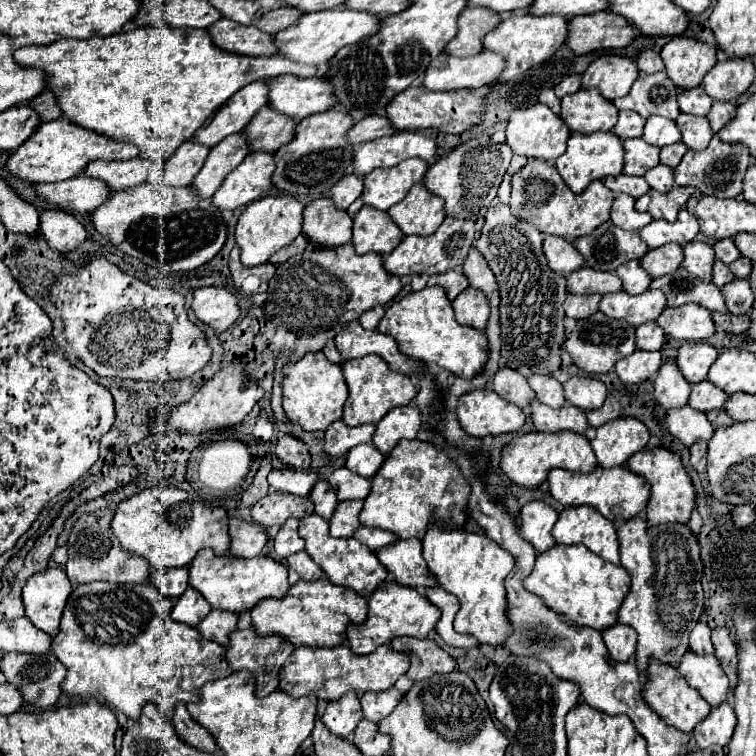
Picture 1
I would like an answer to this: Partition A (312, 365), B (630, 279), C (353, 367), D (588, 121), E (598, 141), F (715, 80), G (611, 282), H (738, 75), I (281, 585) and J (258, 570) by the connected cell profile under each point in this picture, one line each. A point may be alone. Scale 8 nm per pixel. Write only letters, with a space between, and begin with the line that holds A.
A
B
C
D
E
F H
G
I J

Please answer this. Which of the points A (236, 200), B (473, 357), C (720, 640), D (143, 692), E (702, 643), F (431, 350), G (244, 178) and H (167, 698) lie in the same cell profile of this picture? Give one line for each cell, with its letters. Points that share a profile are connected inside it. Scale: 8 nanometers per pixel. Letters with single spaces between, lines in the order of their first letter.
A G
B F
C
D H
E

